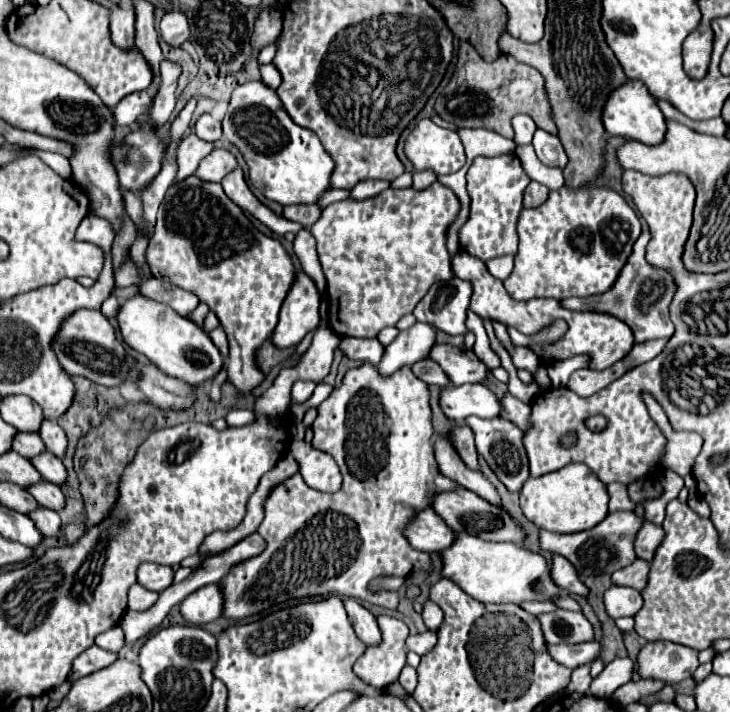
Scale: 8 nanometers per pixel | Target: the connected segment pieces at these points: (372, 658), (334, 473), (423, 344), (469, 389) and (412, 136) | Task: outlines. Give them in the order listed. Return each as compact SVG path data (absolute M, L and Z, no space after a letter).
M378 616L382 642L370 646L354 664L354 672L370 686L386 688L392 684L406 664L408 626L392 616Z
M292 442L290 454L300 462L300 472L310 488L320 492L336 492L342 486L342 474L332 456L314 450L308 442Z
M416 322L412 328L400 332L392 344L384 348L384 358L378 366L380 374L390 376L402 366L412 366L422 360L428 350L434 346L436 330L430 324Z
M464 384L440 390L440 408L446 418L464 422L476 414L480 418L494 418L500 412L500 400L484 384Z
M422 118L414 130L408 134L406 142L404 142L404 154L406 158L414 164L414 170L432 170L438 176L440 174L450 174L462 168L462 140L458 136L458 132L452 130L444 130L440 126L436 126L430 118Z

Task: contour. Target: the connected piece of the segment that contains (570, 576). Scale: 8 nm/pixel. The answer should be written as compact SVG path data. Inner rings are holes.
M558 554L552 556L550 574L552 574L552 582L556 582L556 586L560 586L562 590L570 594L580 594L580 596L588 594L588 588L580 582L574 566L564 556L558 556Z

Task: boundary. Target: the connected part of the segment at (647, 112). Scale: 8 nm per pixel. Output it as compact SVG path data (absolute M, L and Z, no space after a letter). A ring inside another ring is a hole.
M628 80L626 86L612 90L612 94L608 96L608 102L604 104L602 124L606 132L612 136L624 136L624 138L646 142L646 144L660 144L660 140L664 140L664 134L666 134L664 114L660 112L648 88L636 80Z

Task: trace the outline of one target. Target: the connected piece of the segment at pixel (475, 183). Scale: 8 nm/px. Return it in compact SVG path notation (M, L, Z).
M514 154L475 158L468 170L468 194L472 200L470 216L468 222L458 230L460 248L484 262L496 256L514 256L518 252L516 222L522 210L522 194L528 184L530 178Z

